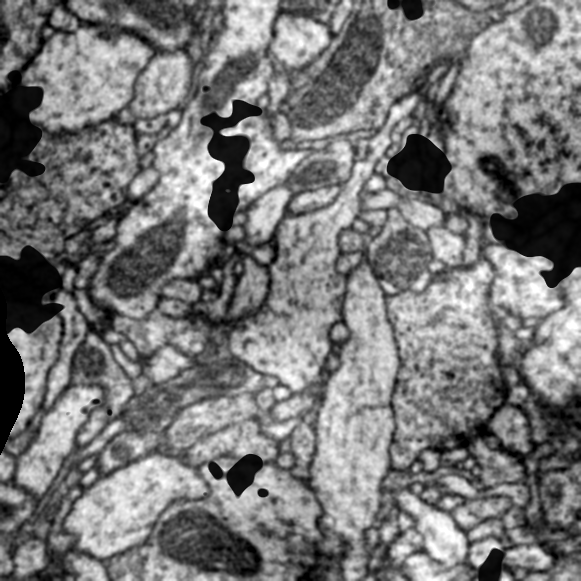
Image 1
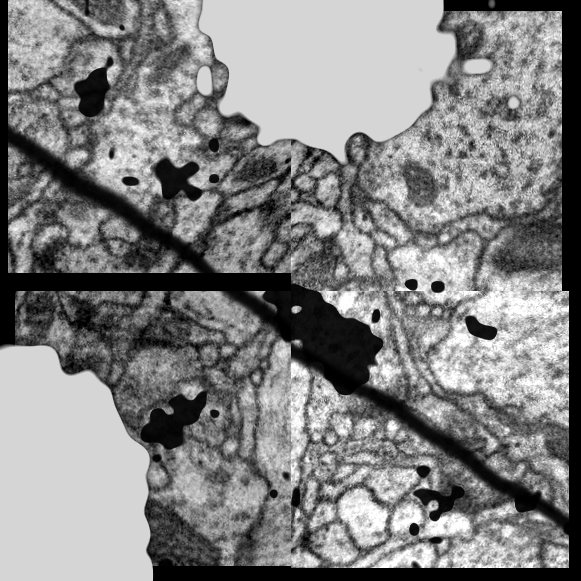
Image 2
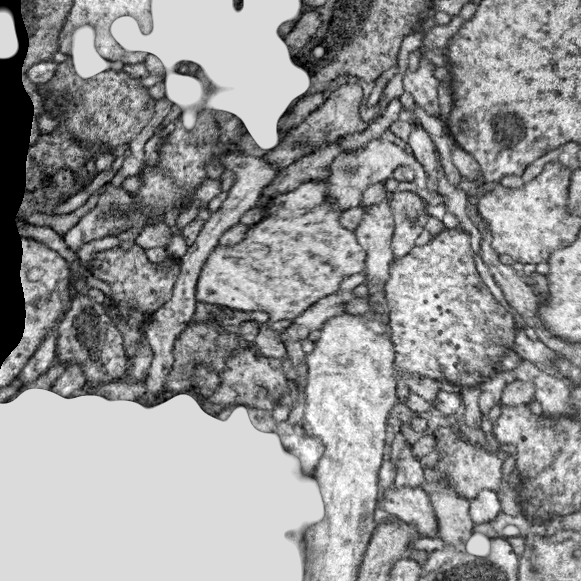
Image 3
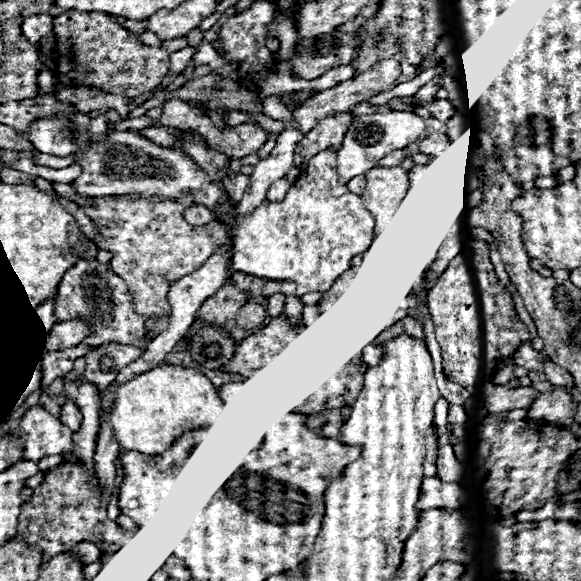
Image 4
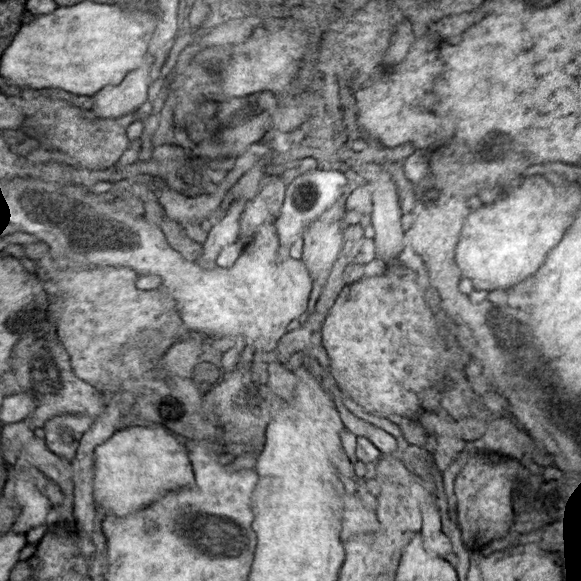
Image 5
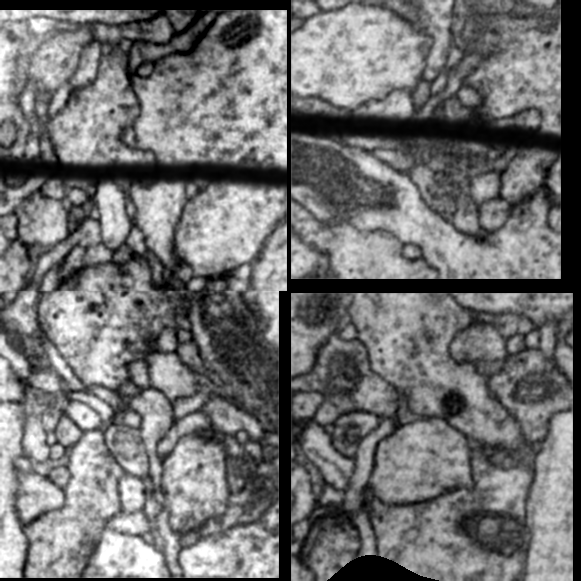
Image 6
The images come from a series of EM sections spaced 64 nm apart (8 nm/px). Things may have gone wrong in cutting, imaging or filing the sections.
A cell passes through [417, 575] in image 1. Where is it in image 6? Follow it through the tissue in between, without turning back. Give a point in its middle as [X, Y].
[39, 497]

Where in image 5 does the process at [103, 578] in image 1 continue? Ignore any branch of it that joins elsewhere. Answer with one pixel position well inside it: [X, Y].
[32, 505]

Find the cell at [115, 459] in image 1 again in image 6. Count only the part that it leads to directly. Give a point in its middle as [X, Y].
[349, 430]

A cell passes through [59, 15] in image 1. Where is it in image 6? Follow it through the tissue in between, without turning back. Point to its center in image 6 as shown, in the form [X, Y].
[299, 7]

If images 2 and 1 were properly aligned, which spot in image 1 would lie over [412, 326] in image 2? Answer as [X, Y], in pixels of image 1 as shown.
[509, 335]

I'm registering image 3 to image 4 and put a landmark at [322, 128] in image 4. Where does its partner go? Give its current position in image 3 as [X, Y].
[293, 168]

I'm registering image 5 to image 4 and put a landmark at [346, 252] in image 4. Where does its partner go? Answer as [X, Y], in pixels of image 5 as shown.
[286, 316]

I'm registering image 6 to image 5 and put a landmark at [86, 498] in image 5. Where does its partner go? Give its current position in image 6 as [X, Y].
[358, 493]

